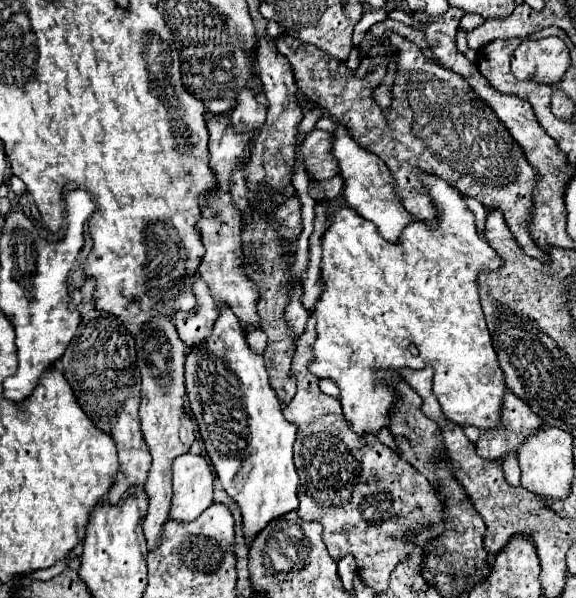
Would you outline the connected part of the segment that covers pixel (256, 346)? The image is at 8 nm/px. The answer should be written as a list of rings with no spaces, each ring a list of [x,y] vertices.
[[[255,328],[253,332],[247,334],[247,342],[249,342],[249,346],[251,346],[251,350],[255,354],[263,354],[265,346],[267,346],[267,336],[265,336],[265,332],[261,328]]]

